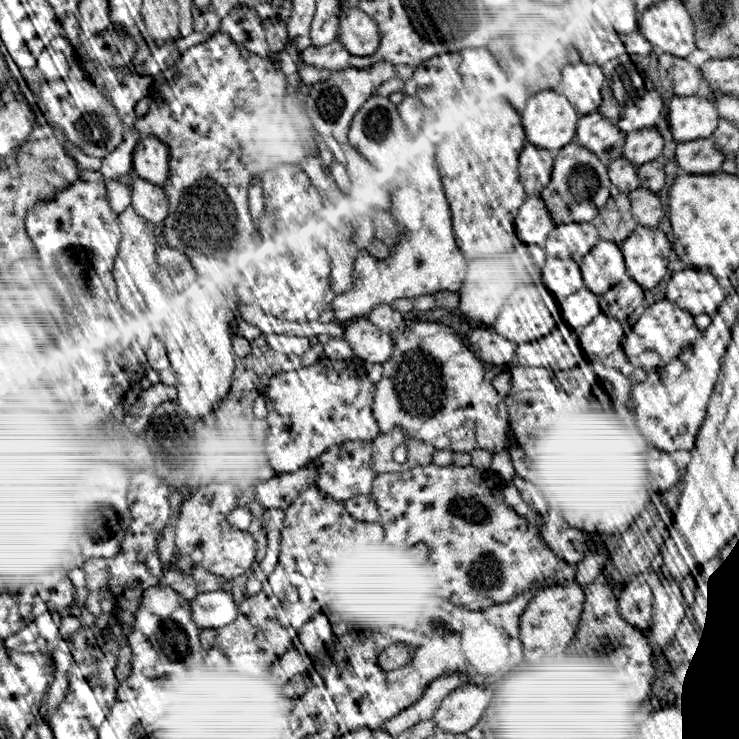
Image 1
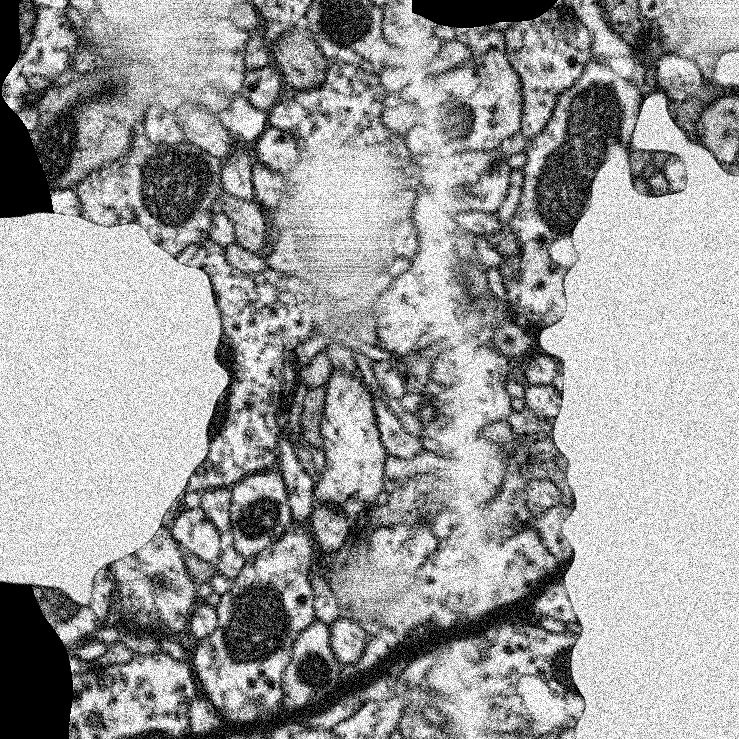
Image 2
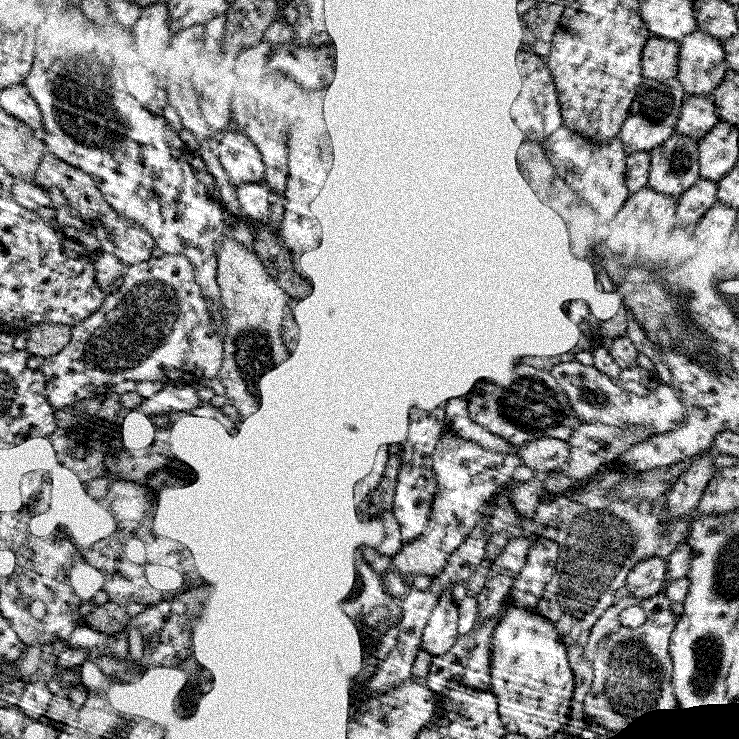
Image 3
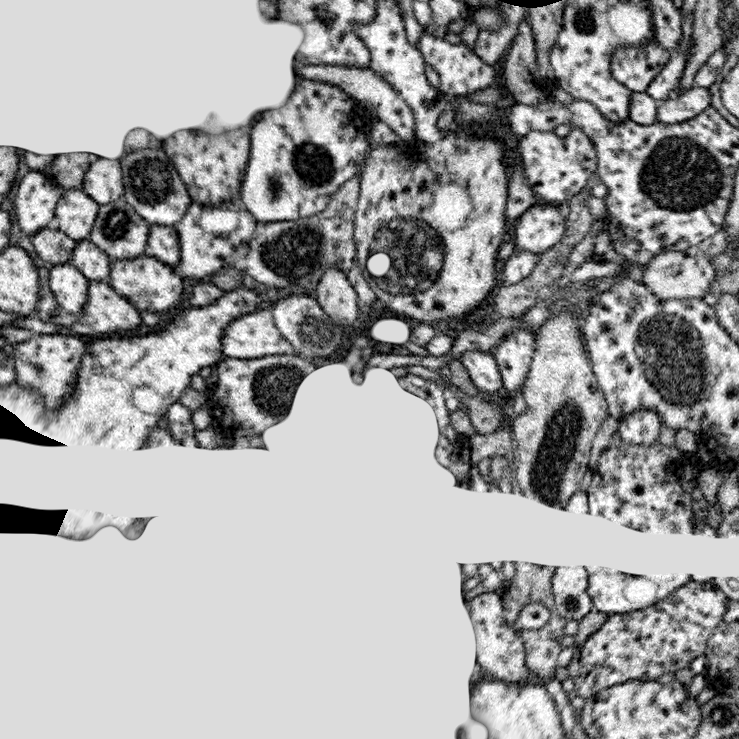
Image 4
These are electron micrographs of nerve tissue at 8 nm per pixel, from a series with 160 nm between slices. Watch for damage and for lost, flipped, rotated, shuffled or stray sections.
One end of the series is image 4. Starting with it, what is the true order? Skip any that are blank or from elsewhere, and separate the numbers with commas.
4, 3, 1, 2

